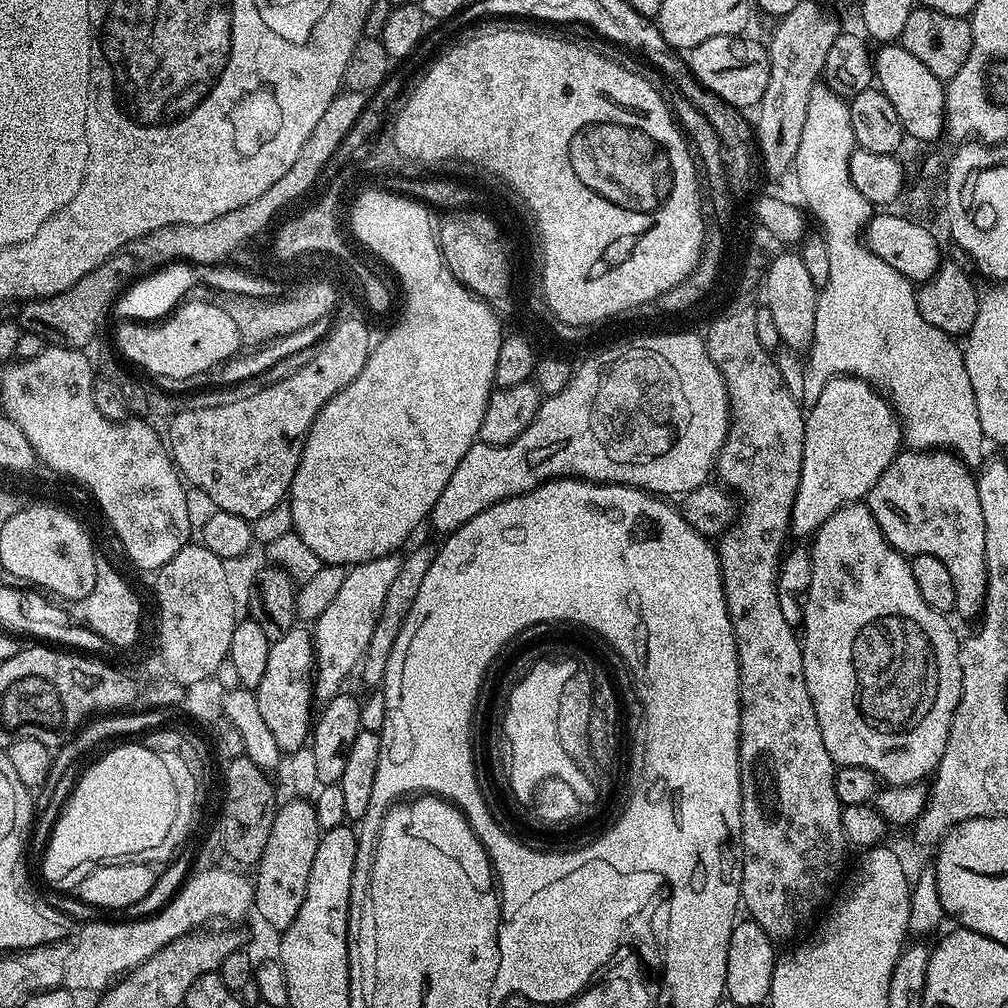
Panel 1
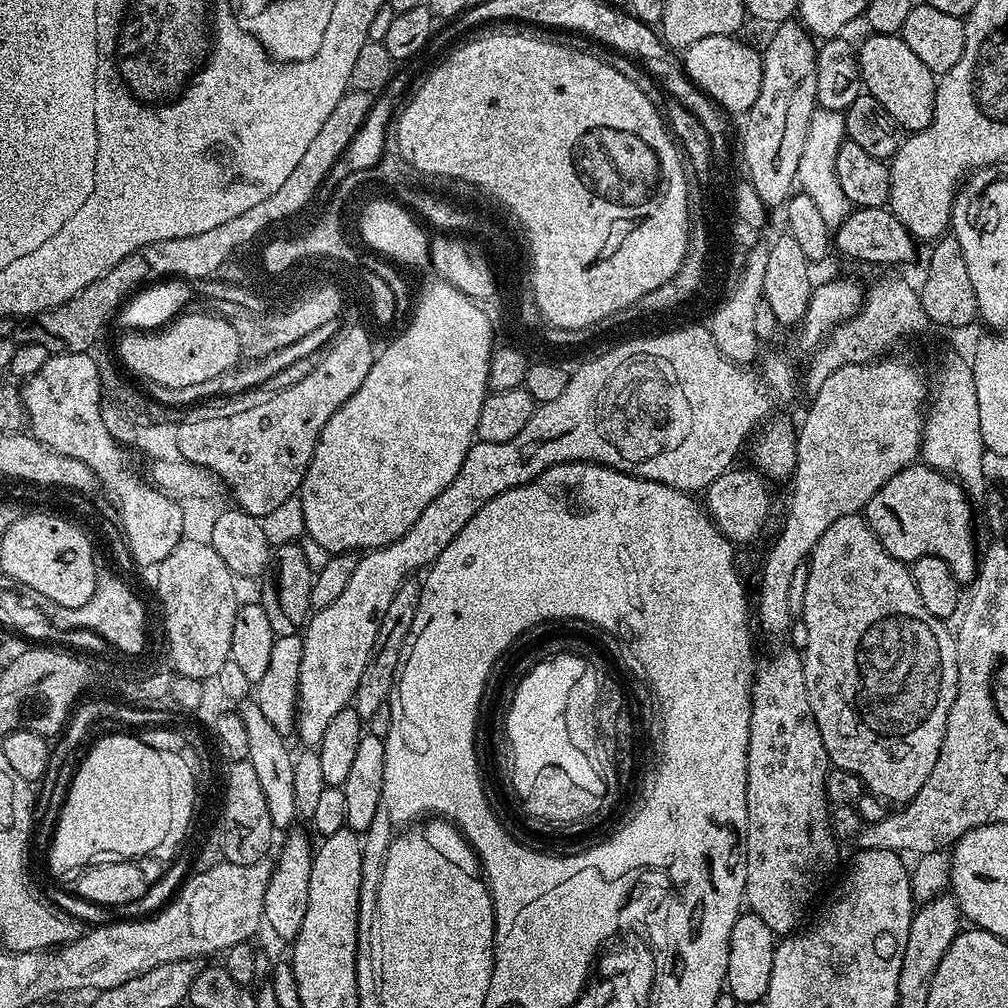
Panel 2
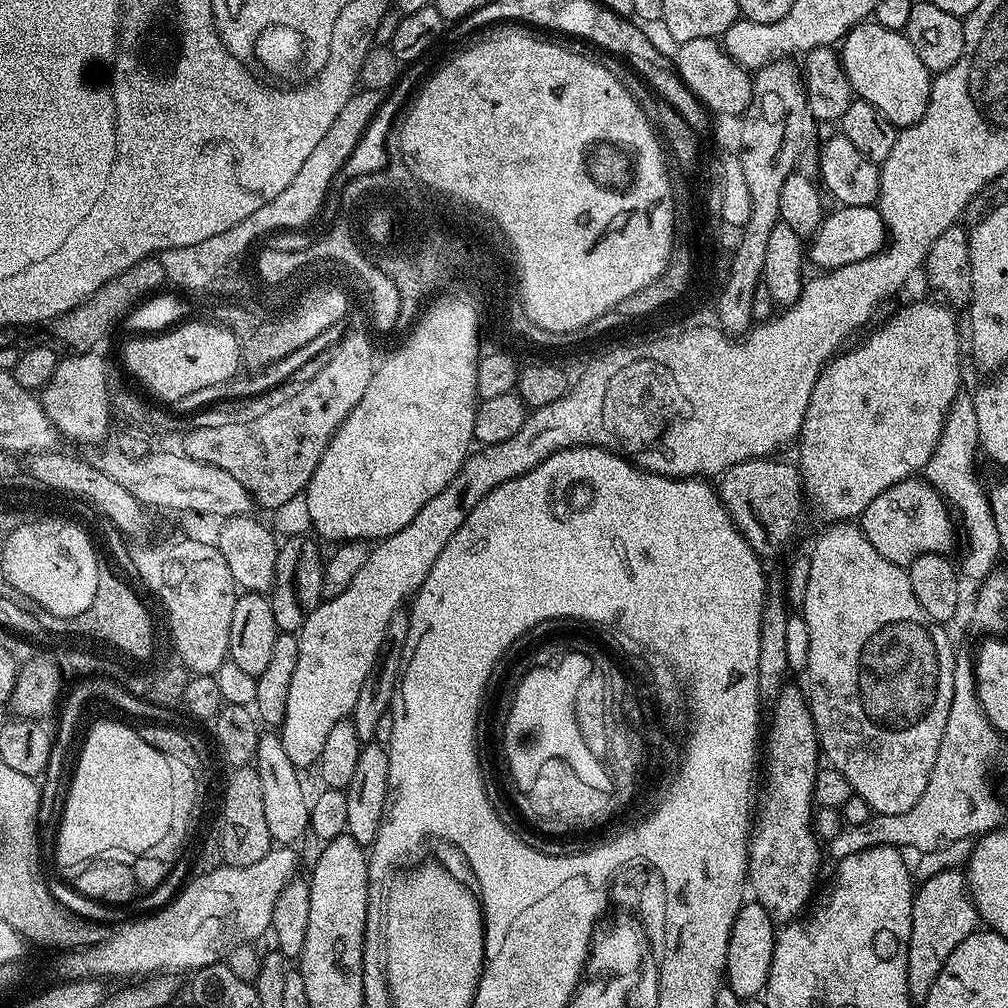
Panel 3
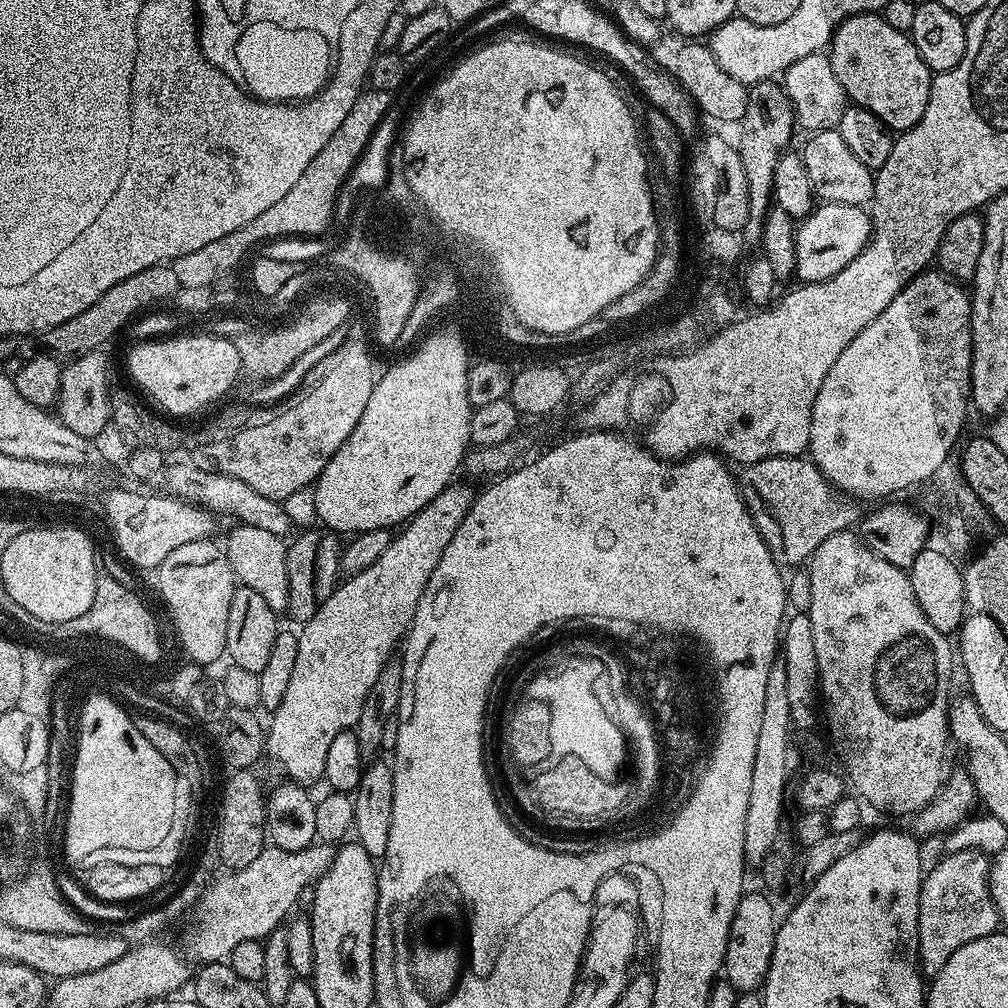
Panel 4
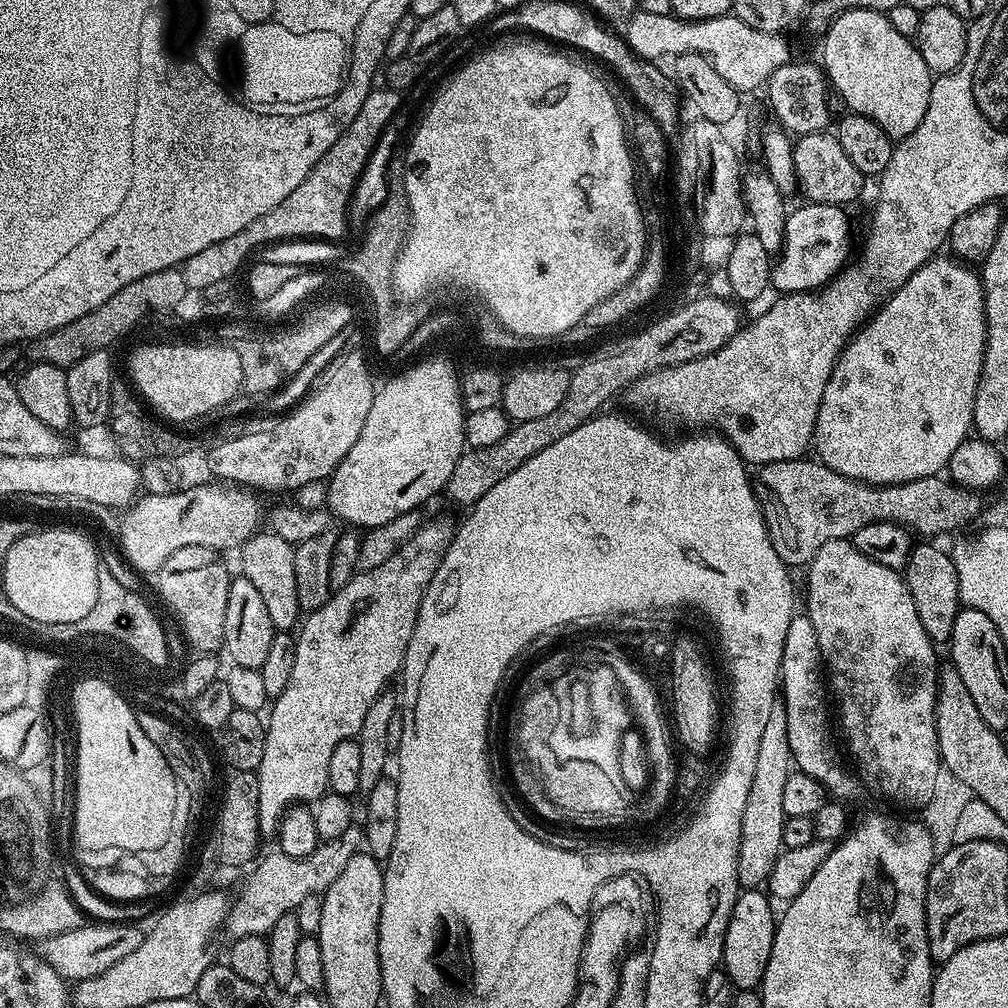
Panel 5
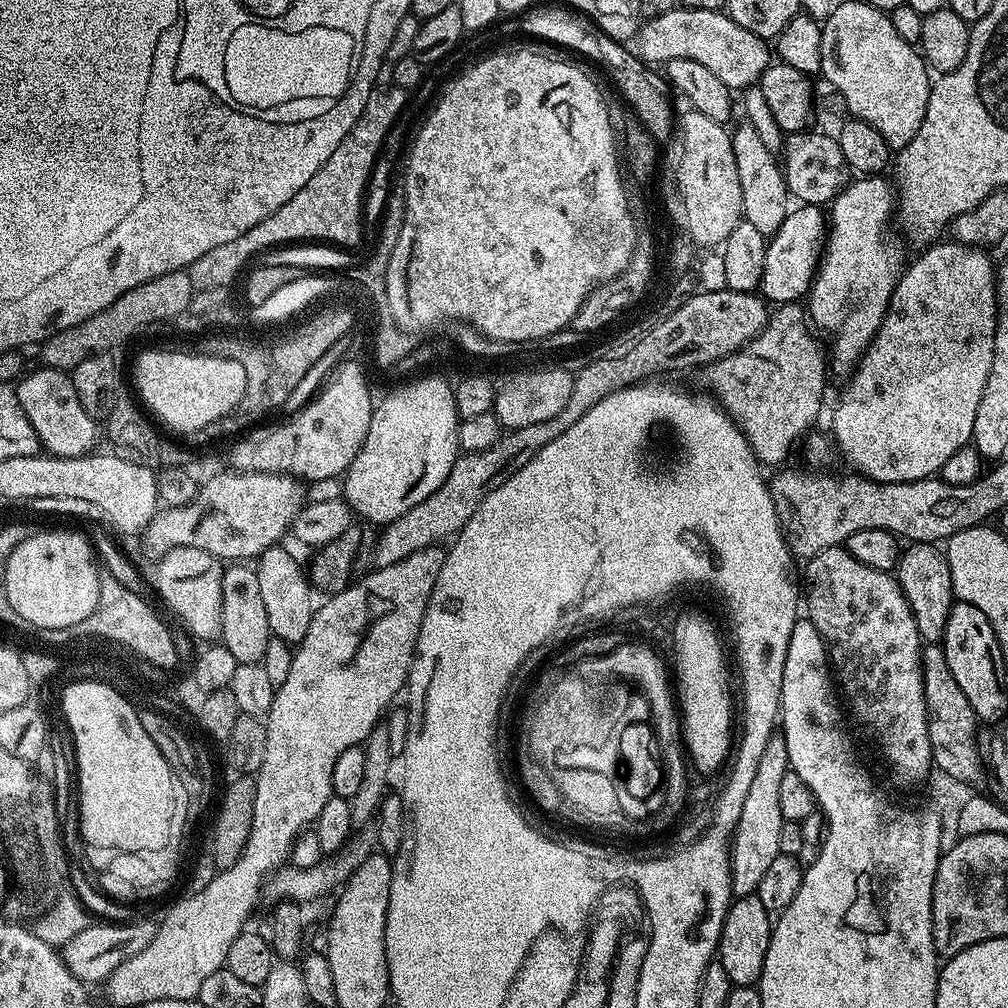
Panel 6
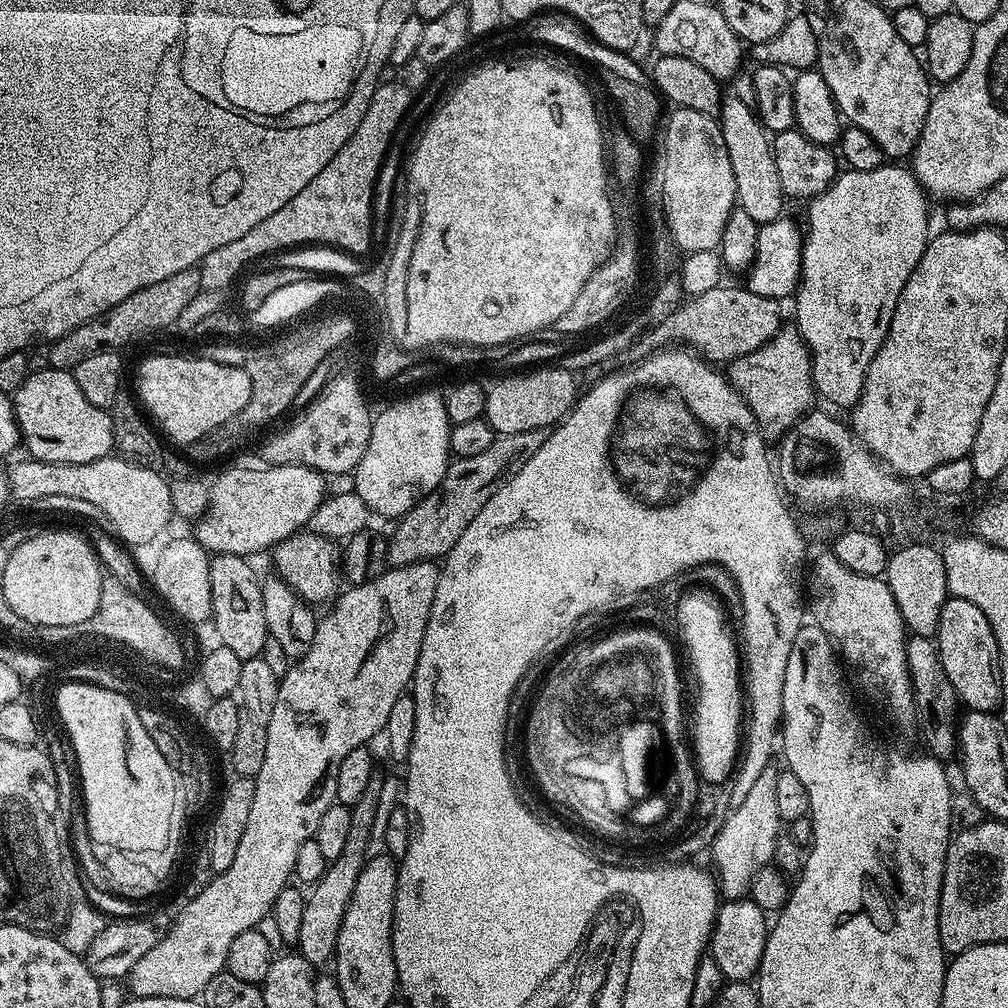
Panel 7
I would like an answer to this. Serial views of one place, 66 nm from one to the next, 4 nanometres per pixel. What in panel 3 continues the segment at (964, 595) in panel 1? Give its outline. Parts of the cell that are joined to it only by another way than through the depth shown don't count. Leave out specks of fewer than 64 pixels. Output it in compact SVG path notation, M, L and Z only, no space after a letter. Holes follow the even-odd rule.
M923 478L903 480L882 490L882 494L878 494L878 498L874 498L874 502L870 502L870 506L866 506L866 510L858 517L858 523L866 534L866 538L870 538L870 546L874 546L874 550L878 550L878 554L882 554L882 558L901 566L912 564L914 558L918 558L922 554L951 553L952 543L955 540L957 543L958 540L958 528L954 523L954 516L950 511L948 501Z

